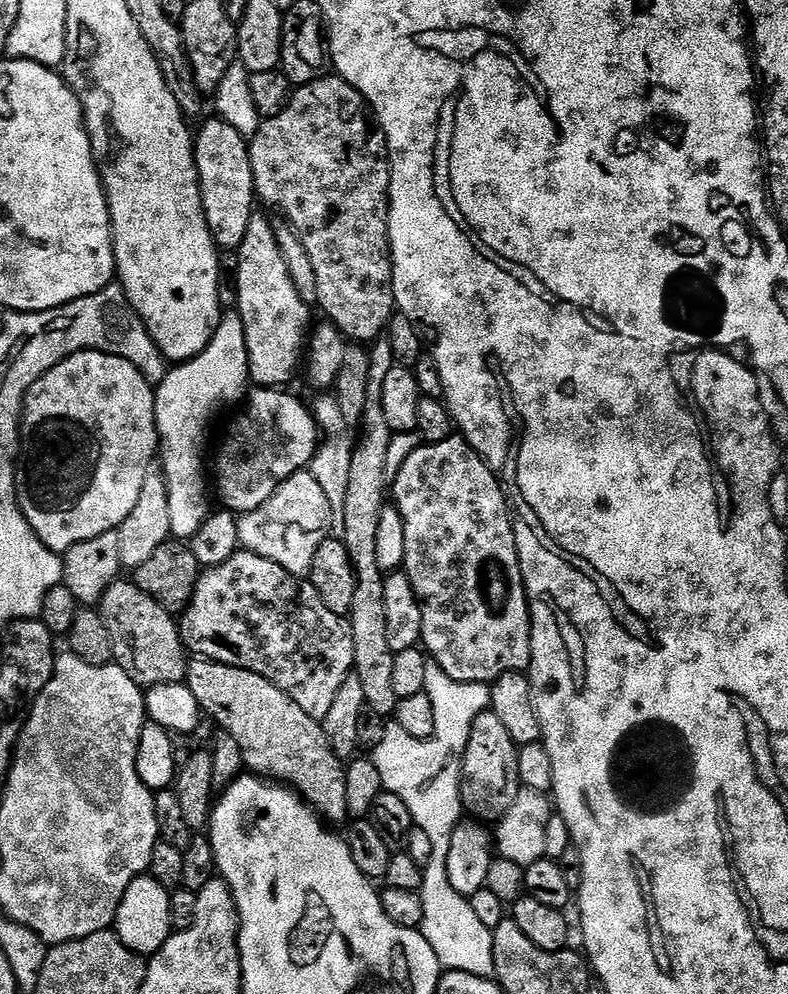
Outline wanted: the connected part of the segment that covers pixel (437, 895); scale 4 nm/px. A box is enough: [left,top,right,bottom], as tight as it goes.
[370,663,541,977]

